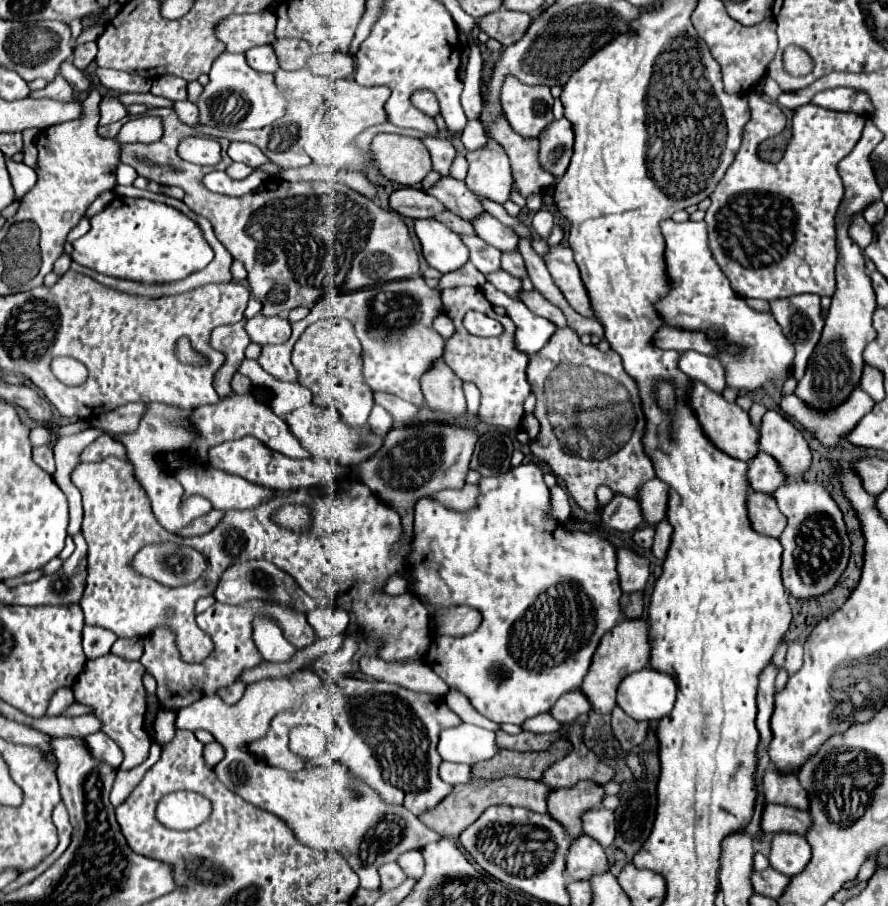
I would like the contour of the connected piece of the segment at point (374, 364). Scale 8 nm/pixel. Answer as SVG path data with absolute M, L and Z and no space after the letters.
M422 277L406 279L406 281L390 281L370 289L352 291L352 293L326 293L308 313L306 319L292 323L292 335L282 345L264 345L262 355L258 357L260 365L282 381L298 381L298 373L290 363L290 353L302 331L314 323L330 317L342 317L352 321L356 329L356 337L362 343L364 357L364 379L372 387L372 391L392 393L404 401L414 405L422 405L420 377L426 369L430 369L432 361L442 357L444 343L442 337L432 329L434 317L442 311L440 293L430 289Z

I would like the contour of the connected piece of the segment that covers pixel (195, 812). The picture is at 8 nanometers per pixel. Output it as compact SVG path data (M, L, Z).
M178 790L164 796L156 807L158 823L174 831L200 825L210 815L210 801L198 793Z

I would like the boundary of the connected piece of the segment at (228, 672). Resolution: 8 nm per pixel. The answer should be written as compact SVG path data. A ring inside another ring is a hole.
M250 601L244 605L224 605L224 603L214 603L210 609L206 609L204 613L198 615L198 625L202 631L206 631L212 641L214 641L214 651L208 655L206 661L202 663L186 663L180 659L180 653L174 645L174 633L168 625L160 625L158 629L154 629L154 633L150 633L150 637L144 639L144 655L140 659L140 663L146 667L146 671L156 679L158 683L158 701L160 705L172 711L178 711L194 701L198 701L204 695L212 695L216 693L220 687L228 687L232 683L236 683L238 675L244 669L250 669L258 663L262 663L262 657L258 653L258 649L254 647L252 641L252 619L260 613L270 613L278 625L284 631L284 637L290 641L296 649L302 649L312 645L312 641L316 639L314 629L308 625L306 617L302 613L294 613L290 609L284 609L280 605L274 603L262 603L262 601Z

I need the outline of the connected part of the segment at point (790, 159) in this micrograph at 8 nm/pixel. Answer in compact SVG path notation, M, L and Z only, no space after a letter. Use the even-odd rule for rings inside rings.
M752 93L748 97L748 105L750 105L750 123L744 127L744 139L739 151L727 169L726 177L722 177L716 191L710 195L712 205L706 211L710 249L716 261L720 263L722 271L730 279L732 289L740 297L754 297L764 301L774 301L800 293L830 297L836 287L832 271L836 267L836 257L838 257L834 217L844 199L844 185L838 175L838 161L844 159L854 149L854 145L862 135L866 119L854 113L838 113L822 109L818 105L802 105L794 111L792 117L792 139L786 147L786 155L778 163L768 163L760 161L758 145L762 139L768 139L768 135L774 137L782 133L782 129L786 127L786 115L778 107L778 103L766 101L760 93ZM796 247L802 247L806 251L806 261L812 267L812 275L808 279L800 279L796 275L800 263L800 259L794 253Z

